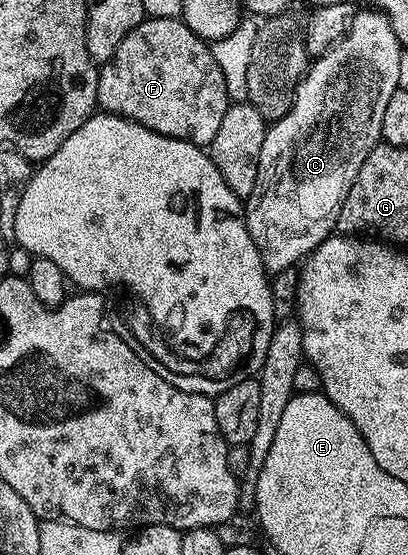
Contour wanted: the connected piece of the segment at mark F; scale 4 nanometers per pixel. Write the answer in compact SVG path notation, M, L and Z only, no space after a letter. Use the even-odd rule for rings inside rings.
M179 17L144 18L143 23L137 25L137 29L133 29L133 33L121 41L121 45L117 45L117 53L113 53L110 61L99 67L97 107L100 112L133 119L153 133L177 137L201 148L206 148L213 137L217 137L217 129L221 129L221 120L225 117L228 106L225 77L217 61L213 61L208 40L197 37L197 33L193 33L193 29L189 29Z

